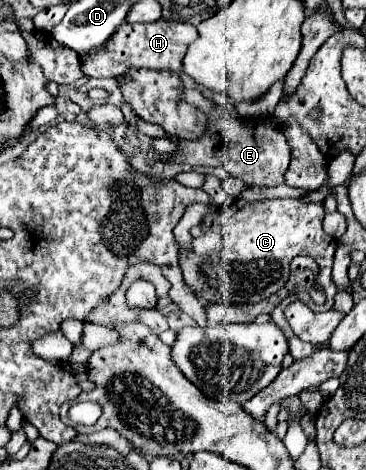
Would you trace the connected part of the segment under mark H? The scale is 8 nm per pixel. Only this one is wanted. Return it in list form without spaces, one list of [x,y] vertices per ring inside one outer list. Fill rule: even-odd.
[[[159,19],[155,23],[123,23],[119,31],[111,35],[103,49],[81,59],[85,77],[115,77],[125,73],[129,67],[147,67],[147,69],[169,69],[179,71],[187,47],[197,39],[197,29],[189,23],[175,23]]]

